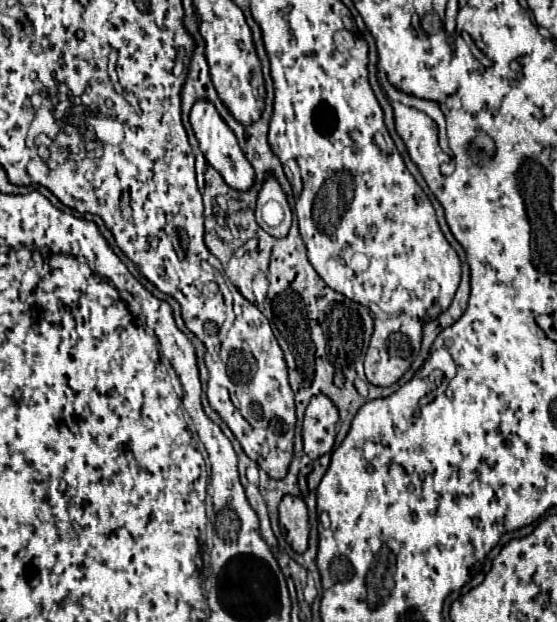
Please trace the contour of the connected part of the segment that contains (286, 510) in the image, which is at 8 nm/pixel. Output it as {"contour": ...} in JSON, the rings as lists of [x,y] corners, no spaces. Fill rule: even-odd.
{"contour":[[[286,496],[280,502],[280,526],[284,530],[286,542],[294,548],[294,552],[302,554],[308,548],[308,510],[306,502],[298,496]]]}

